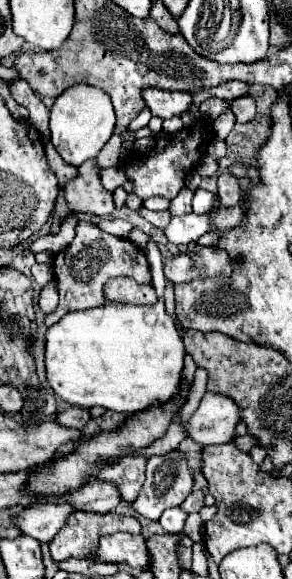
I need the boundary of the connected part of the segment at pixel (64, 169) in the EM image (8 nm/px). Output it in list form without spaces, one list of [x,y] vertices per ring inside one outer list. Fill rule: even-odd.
[[[51,143],[45,145],[45,153],[47,153],[47,159],[49,159],[51,169],[55,171],[58,181],[58,195],[61,195],[63,193],[63,185],[65,185],[67,181],[74,179],[75,175],[77,175],[77,167],[65,163],[65,161],[59,157],[59,153],[53,149]]]

